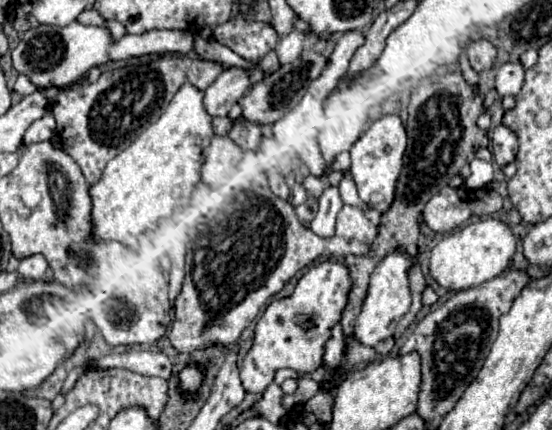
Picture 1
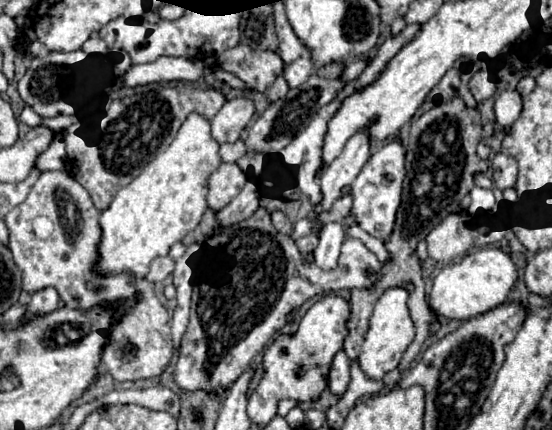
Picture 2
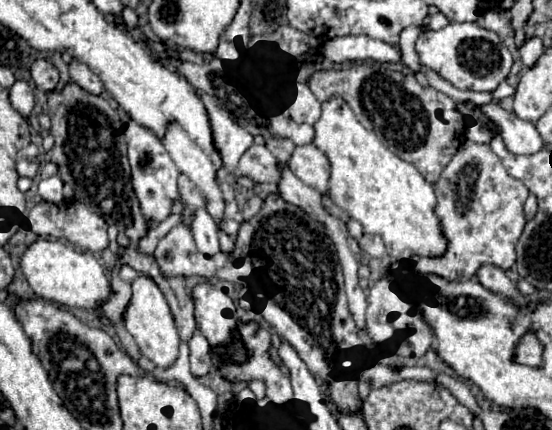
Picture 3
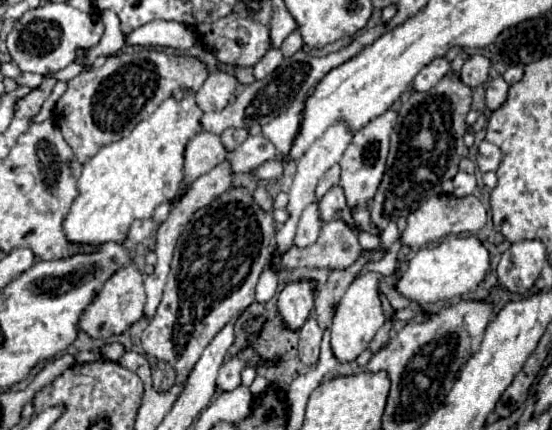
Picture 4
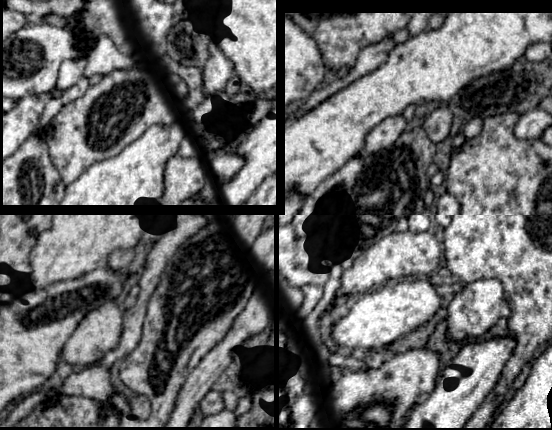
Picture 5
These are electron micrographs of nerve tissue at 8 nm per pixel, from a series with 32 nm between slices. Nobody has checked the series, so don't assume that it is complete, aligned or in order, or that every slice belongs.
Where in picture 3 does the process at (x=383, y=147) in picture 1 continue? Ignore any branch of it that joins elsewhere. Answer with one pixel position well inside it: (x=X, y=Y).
(x=153, y=175)

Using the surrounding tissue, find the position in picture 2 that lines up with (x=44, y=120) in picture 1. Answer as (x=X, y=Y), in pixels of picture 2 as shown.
(x=54, y=151)

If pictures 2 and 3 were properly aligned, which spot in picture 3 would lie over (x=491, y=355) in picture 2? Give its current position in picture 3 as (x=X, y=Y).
(x=46, y=344)

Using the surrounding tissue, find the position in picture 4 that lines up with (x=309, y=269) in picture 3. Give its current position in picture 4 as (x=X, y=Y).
(x=204, y=256)

